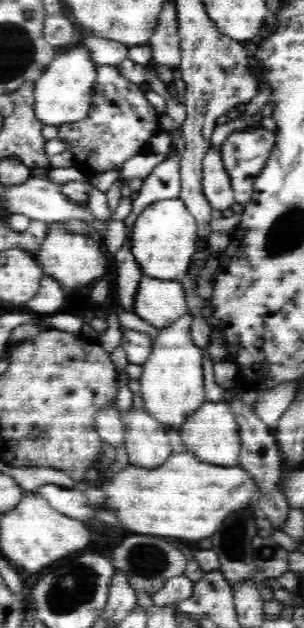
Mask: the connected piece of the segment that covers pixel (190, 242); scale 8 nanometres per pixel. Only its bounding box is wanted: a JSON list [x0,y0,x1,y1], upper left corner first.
[130,198,197,280]

